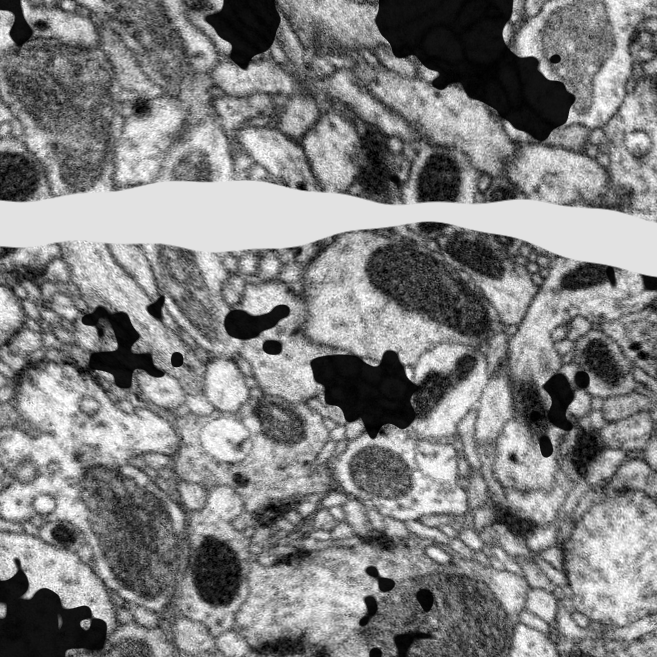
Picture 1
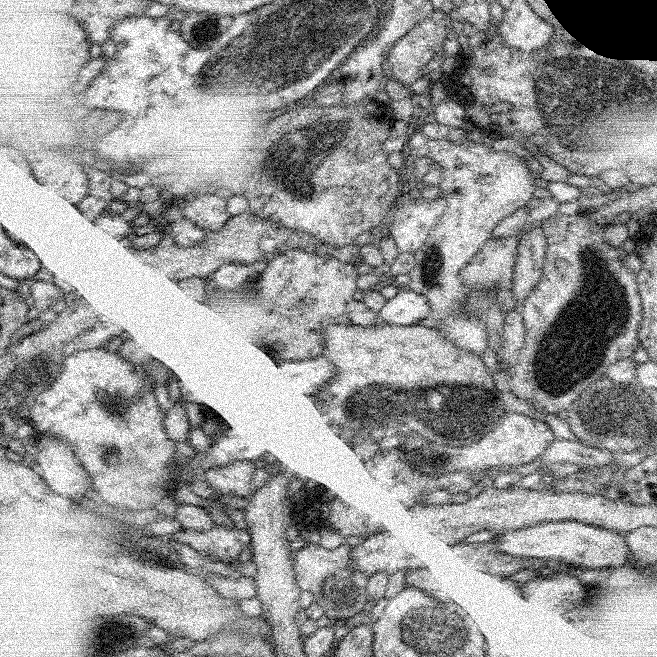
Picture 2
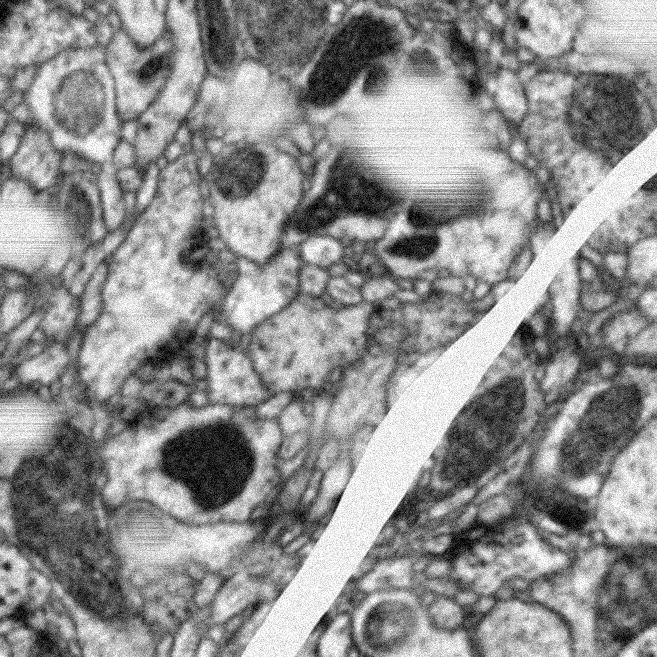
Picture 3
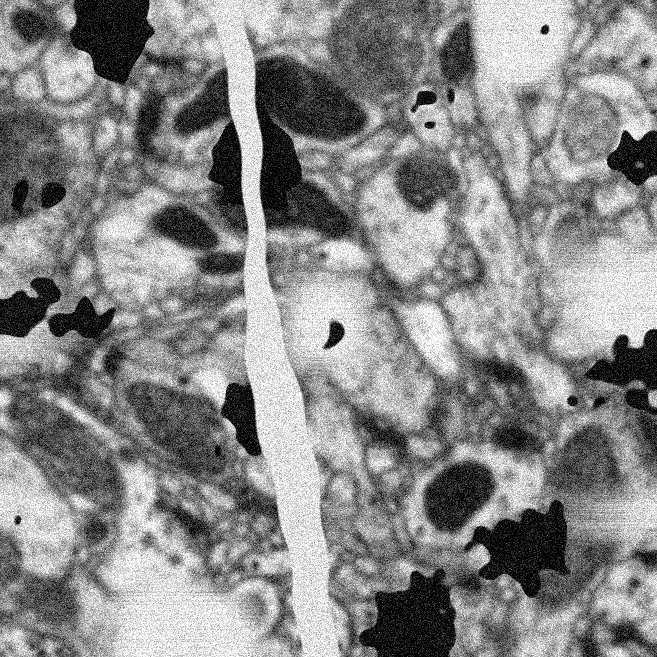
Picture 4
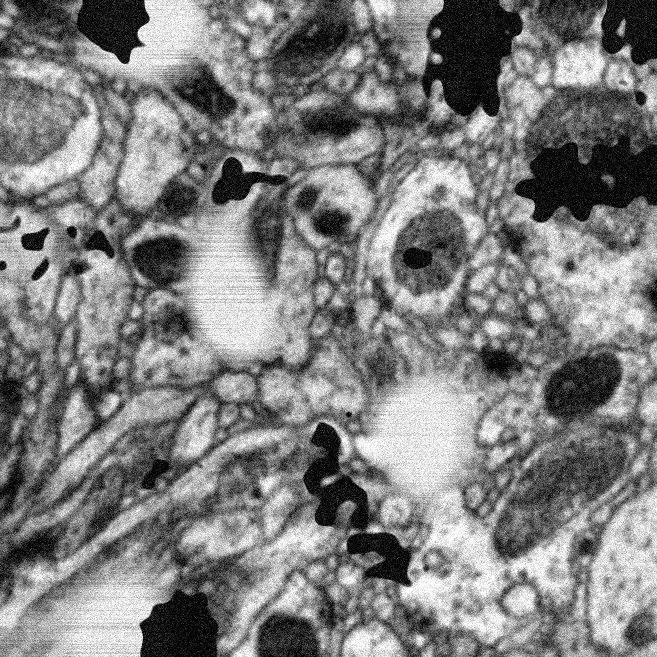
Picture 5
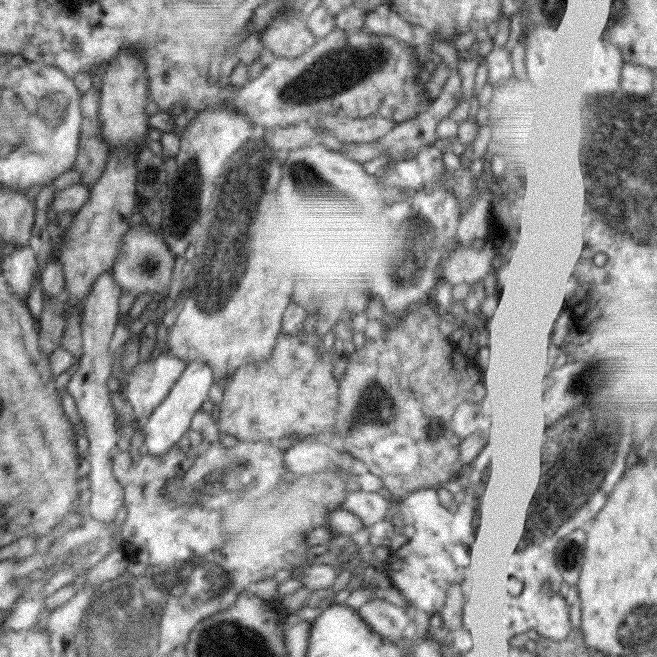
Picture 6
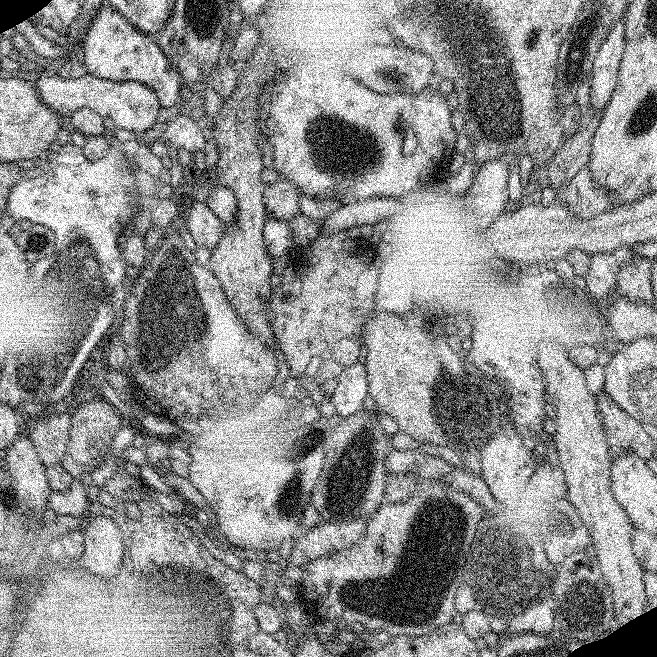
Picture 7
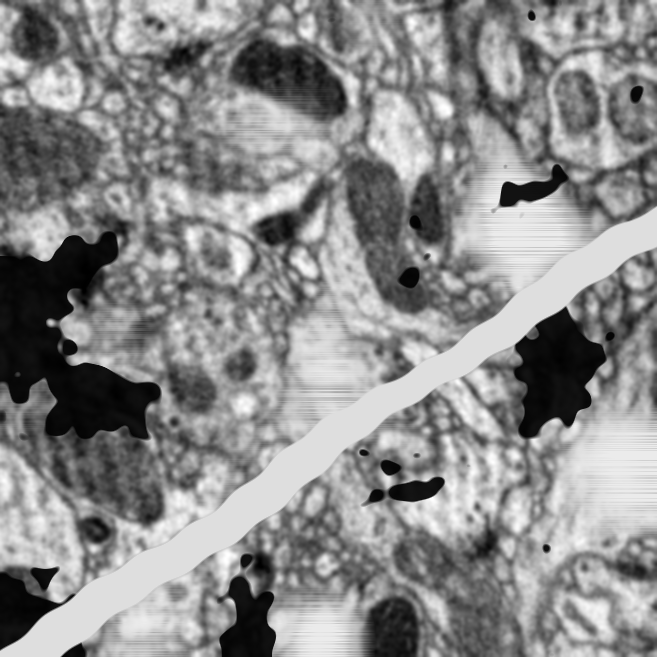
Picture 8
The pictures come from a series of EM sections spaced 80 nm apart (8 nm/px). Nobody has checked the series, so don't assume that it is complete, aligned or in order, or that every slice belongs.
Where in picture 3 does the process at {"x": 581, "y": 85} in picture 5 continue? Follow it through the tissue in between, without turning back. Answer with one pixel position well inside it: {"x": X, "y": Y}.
{"x": 548, "y": 21}

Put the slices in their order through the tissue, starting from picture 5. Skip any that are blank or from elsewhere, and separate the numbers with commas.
5, 1, 6, 8, 2, 7, 4, 3

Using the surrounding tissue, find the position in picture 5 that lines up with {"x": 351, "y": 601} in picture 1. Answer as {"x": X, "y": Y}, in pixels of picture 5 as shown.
{"x": 596, "y": 254}

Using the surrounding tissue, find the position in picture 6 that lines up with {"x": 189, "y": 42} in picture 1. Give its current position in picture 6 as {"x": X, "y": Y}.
{"x": 73, "y": 537}

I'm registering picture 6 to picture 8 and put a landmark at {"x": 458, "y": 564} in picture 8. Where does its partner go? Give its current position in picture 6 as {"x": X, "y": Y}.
{"x": 154, "y": 577}

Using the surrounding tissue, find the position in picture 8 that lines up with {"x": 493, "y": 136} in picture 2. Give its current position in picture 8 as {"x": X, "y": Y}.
{"x": 112, "y": 217}

